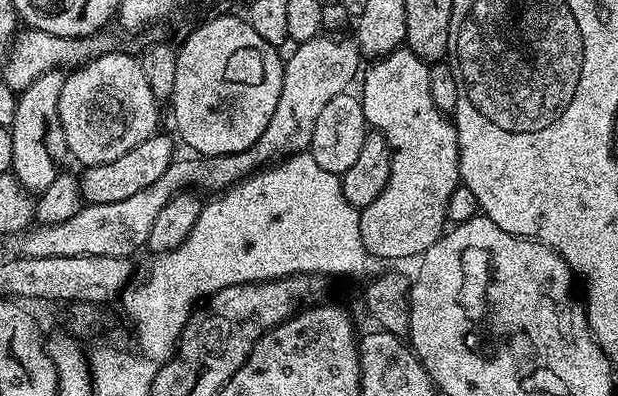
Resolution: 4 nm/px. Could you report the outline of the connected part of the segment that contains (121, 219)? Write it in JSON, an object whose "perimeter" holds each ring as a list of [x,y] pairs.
{"perimeter":[[[320,35],[308,41],[298,42],[294,46],[291,58],[286,58],[283,67],[283,82],[281,83],[281,99],[277,99],[277,111],[275,118],[265,127],[261,139],[253,143],[240,153],[230,153],[229,155],[217,155],[216,157],[205,157],[202,155],[187,155],[187,158],[176,159],[171,162],[171,166],[161,175],[161,179],[156,179],[150,187],[144,187],[137,191],[137,195],[129,195],[129,199],[120,199],[117,203],[97,203],[96,205],[84,204],[73,215],[73,219],[65,219],[65,223],[56,225],[42,225],[31,227],[18,238],[18,252],[25,257],[60,257],[61,255],[113,255],[114,257],[131,257],[140,248],[146,246],[149,239],[149,231],[153,231],[153,219],[157,219],[161,207],[173,199],[173,195],[184,191],[204,191],[208,189],[208,194],[218,195],[230,185],[236,185],[244,177],[251,176],[252,173],[264,168],[268,163],[282,158],[284,155],[302,153],[310,150],[313,139],[313,127],[321,115],[321,110],[337,95],[348,92],[352,88],[351,80],[358,78],[361,73],[359,61],[359,43],[354,36],[341,37],[343,35]]]}

